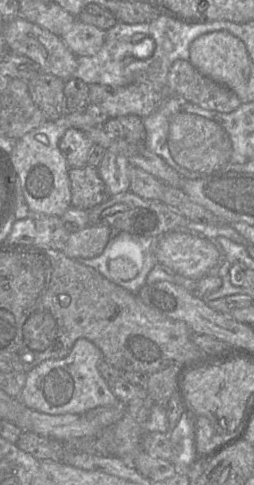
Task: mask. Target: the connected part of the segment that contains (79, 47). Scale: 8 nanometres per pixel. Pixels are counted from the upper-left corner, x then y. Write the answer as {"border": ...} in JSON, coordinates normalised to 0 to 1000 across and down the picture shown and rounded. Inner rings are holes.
{"border":[[[303,39],[240,74],[264,97],[303,115],[366,115],[409,91],[417,64]]]}

